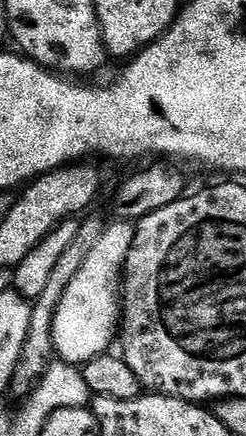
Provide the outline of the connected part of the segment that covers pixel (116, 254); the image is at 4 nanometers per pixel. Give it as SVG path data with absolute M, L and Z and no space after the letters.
M111 221L94 251L88 252L88 260L84 260L80 272L76 272L76 280L68 284L54 317L54 353L61 361L85 364L102 357L113 342L115 345L120 334L124 271L134 231L129 221Z

